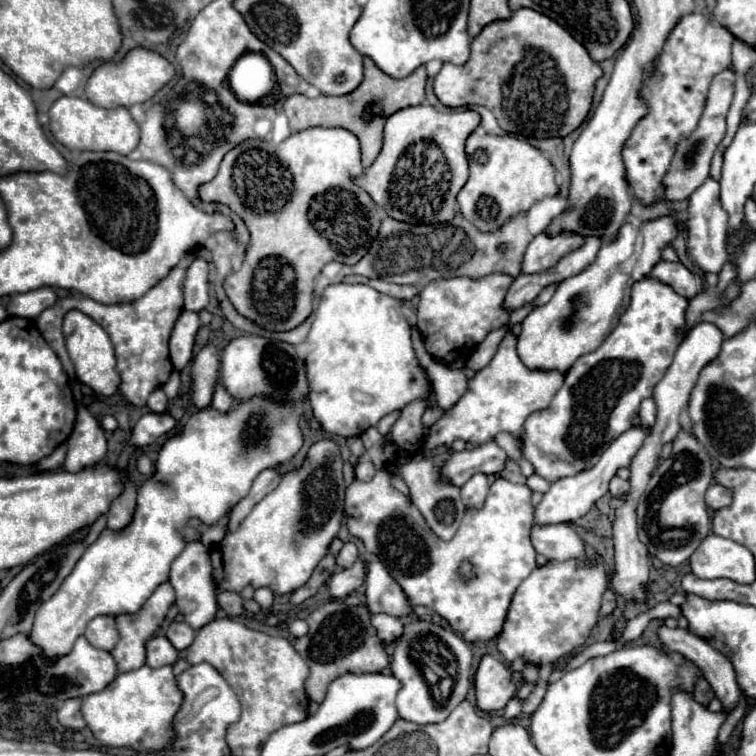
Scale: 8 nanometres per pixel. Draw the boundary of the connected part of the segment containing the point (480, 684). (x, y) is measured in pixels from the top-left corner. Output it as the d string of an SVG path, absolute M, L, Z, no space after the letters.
M485 655L475 673L475 693L481 711L497 711L517 693L517 679L509 665L493 655Z

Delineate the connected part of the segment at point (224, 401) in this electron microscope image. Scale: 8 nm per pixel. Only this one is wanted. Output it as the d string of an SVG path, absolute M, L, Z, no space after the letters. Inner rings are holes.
M219 385L215 389L215 395L213 395L213 403L211 403L213 409L217 409L219 413L229 413L231 407L233 407L233 399L229 399L229 393Z

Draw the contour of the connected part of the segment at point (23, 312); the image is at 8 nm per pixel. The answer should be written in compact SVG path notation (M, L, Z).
M43 287L43 289L37 289L37 291L11 295L11 301L7 305L7 313L9 313L9 317L35 319L45 309L53 307L55 303L57 303L57 293L51 287Z

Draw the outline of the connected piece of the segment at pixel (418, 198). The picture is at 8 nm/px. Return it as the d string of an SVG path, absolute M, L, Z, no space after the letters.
M417 105L407 107L393 113L385 123L385 137L383 149L375 163L365 169L365 175L355 179L355 183L365 189L371 199L387 211L389 217L405 221L405 223L445 223L451 221L455 215L455 197L463 189L469 177L467 157L465 157L465 141L467 137L479 127L481 117L479 113L465 109L465 111L451 111L441 113L431 105Z

